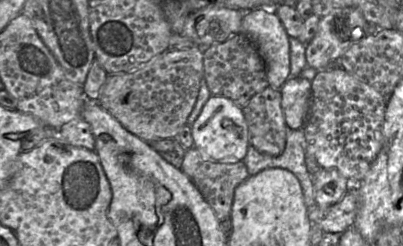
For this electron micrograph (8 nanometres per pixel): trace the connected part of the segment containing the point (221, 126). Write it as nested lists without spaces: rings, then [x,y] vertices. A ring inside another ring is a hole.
[[[213,96],[205,103],[191,127],[194,148],[218,162],[241,162],[249,147],[249,131],[243,110],[229,98]]]

